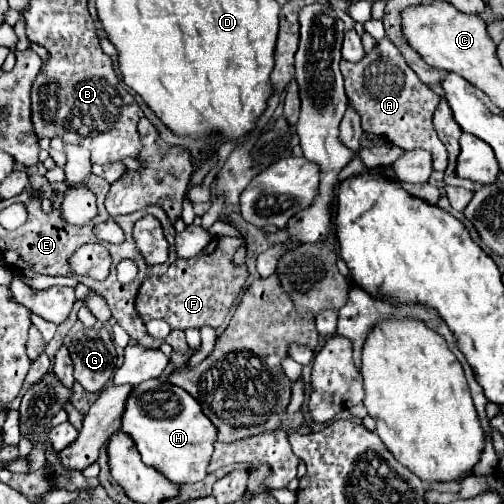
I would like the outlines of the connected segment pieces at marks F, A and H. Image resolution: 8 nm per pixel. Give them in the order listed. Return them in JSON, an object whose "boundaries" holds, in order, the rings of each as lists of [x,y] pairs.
{"boundaries":[[[[216,236],[212,238],[206,248],[196,254],[194,258],[178,258],[164,276],[150,276],[142,282],[138,298],[136,298],[136,312],[144,322],[150,320],[166,320],[172,328],[202,328],[220,324],[220,318],[228,314],[232,308],[238,292],[242,290],[248,278],[248,266],[234,264],[234,252],[240,246],[246,246],[248,238],[240,236]]],[[[388,38],[378,42],[376,48],[356,64],[342,60],[340,70],[346,82],[346,94],[362,118],[364,132],[384,134],[392,144],[404,150],[428,150],[432,152],[434,170],[446,170],[448,154],[432,128],[432,116],[440,104],[440,94],[418,80],[416,72],[402,60],[402,54]]],[[[146,380],[134,386],[126,402],[122,430],[134,438],[142,460],[174,484],[194,484],[208,474],[218,432],[204,416],[202,406],[186,390],[158,380]]]]}

